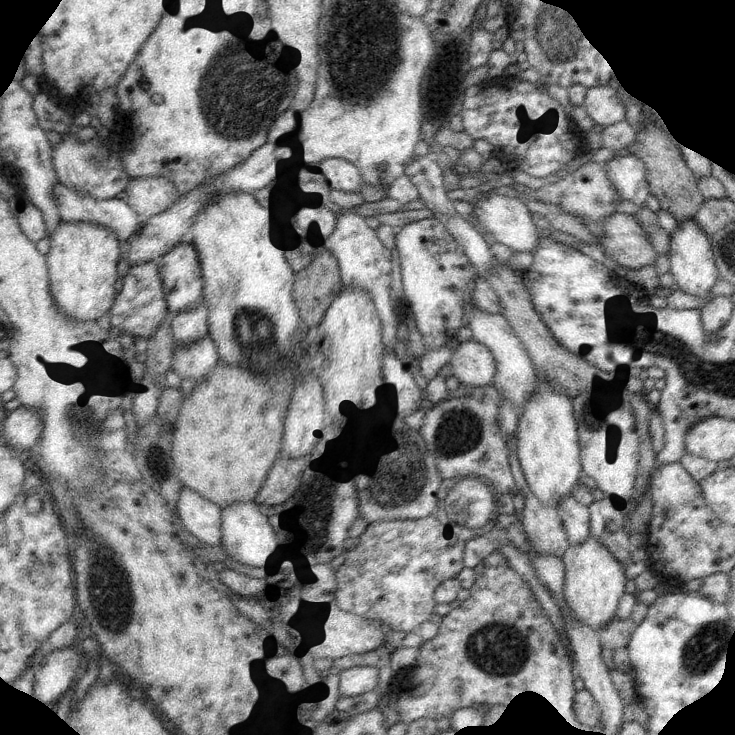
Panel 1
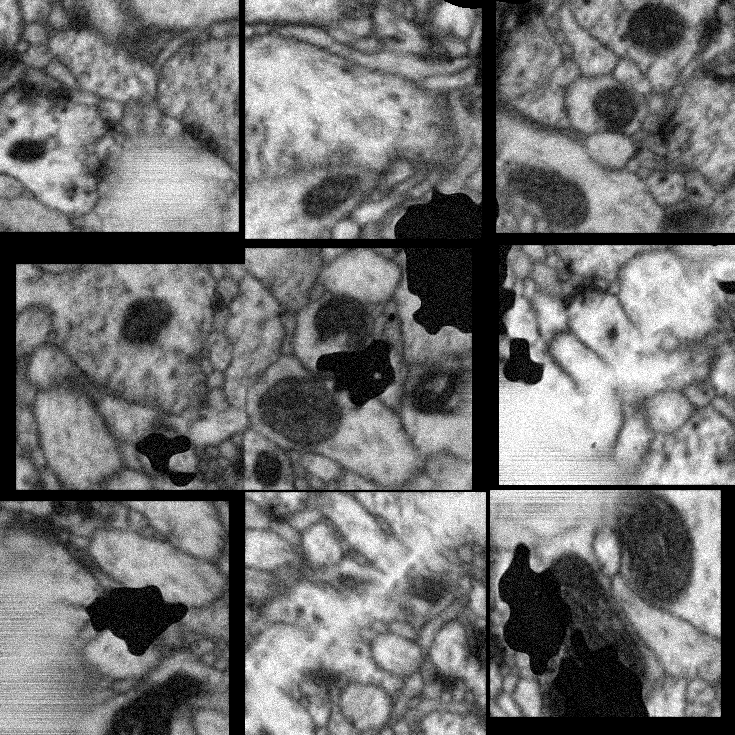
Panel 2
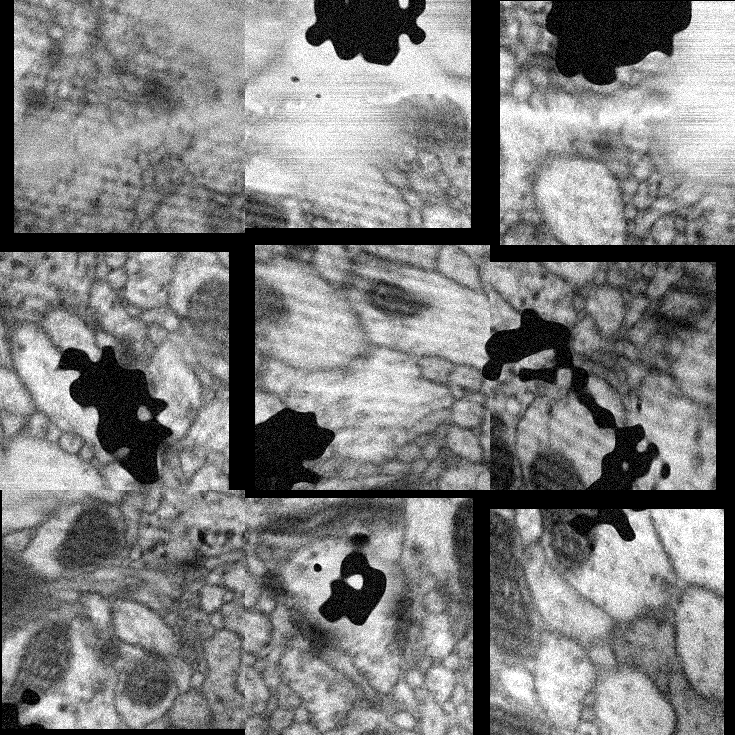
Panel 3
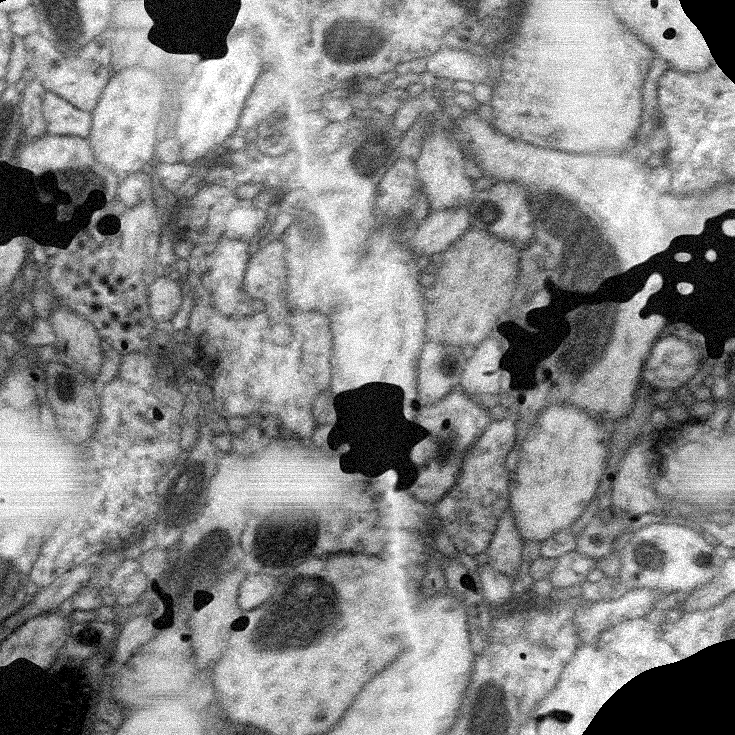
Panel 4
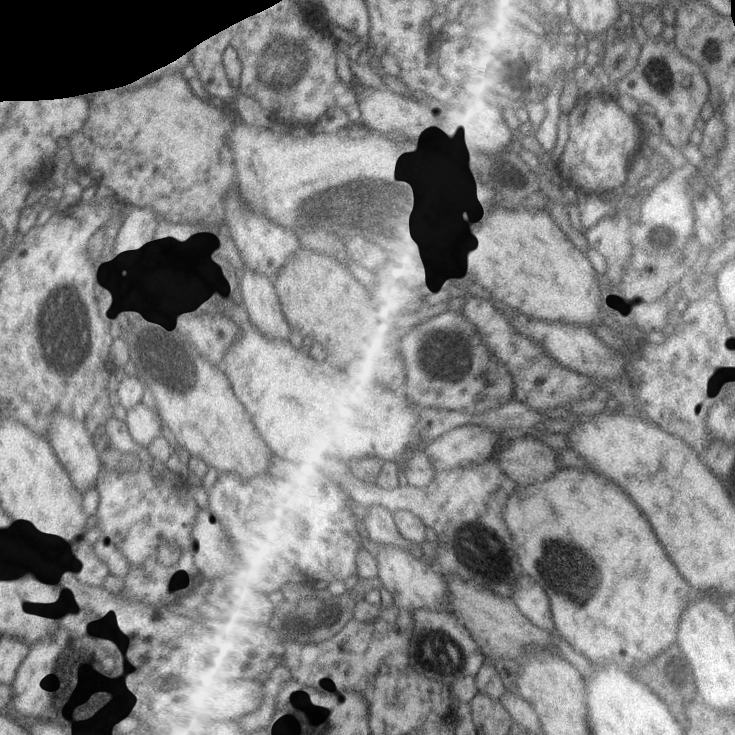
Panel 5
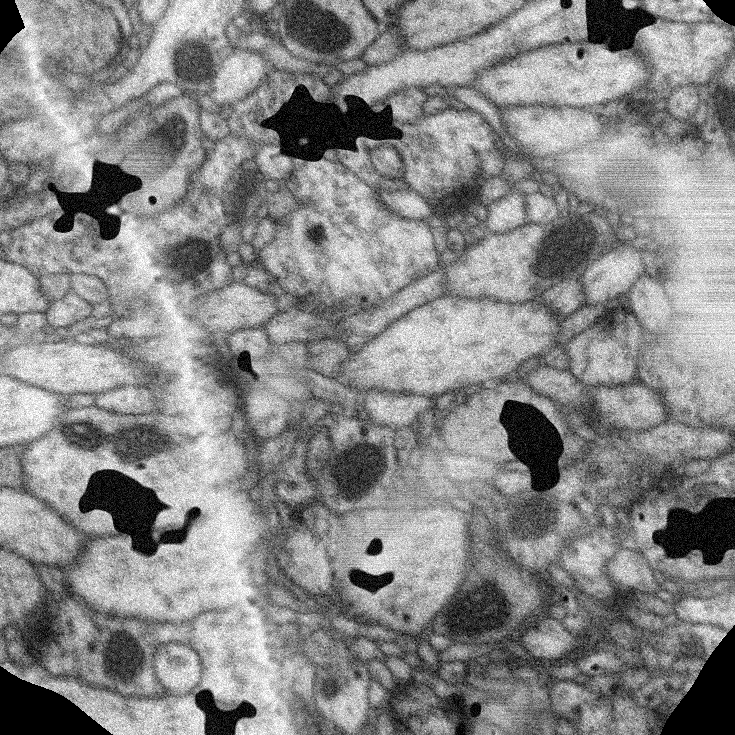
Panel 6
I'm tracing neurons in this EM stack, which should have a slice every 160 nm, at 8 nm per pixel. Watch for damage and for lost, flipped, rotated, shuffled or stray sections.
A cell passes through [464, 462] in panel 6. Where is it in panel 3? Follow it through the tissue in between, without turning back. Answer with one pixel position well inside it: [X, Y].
[445, 223]

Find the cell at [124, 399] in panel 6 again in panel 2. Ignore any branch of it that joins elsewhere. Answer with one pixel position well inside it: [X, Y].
[606, 547]

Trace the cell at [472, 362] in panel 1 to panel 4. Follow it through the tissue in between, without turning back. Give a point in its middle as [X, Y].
[164, 298]

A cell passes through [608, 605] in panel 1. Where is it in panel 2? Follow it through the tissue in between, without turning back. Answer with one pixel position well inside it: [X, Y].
[79, 453]

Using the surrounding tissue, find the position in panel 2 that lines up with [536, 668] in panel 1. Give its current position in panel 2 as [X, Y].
[99, 334]

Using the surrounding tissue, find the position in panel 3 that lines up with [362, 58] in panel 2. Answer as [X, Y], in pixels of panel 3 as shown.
[278, 1]

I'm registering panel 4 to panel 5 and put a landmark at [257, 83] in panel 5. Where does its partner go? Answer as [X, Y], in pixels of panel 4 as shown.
[681, 126]

